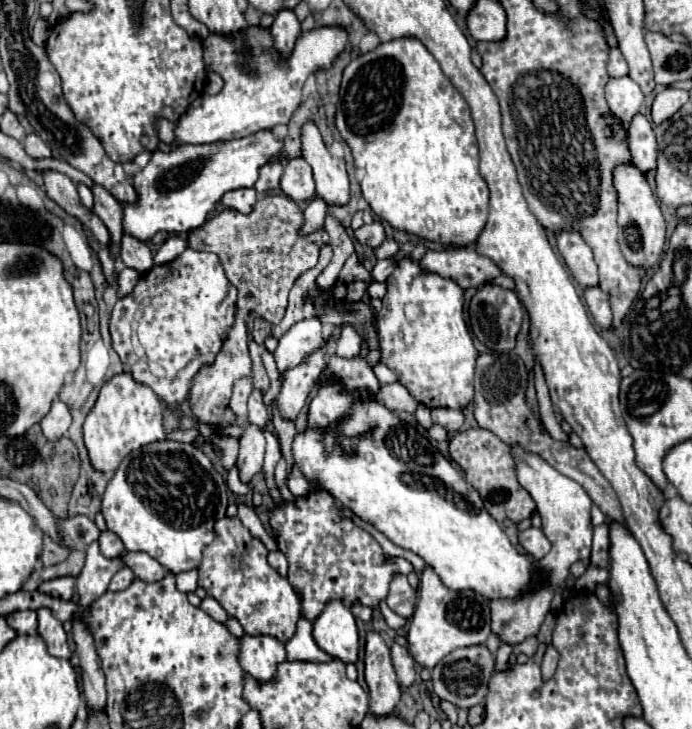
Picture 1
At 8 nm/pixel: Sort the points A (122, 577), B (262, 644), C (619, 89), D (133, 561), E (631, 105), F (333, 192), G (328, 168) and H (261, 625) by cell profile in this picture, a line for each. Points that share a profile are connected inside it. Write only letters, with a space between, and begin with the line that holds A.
A
B
C E
D
F G
H

